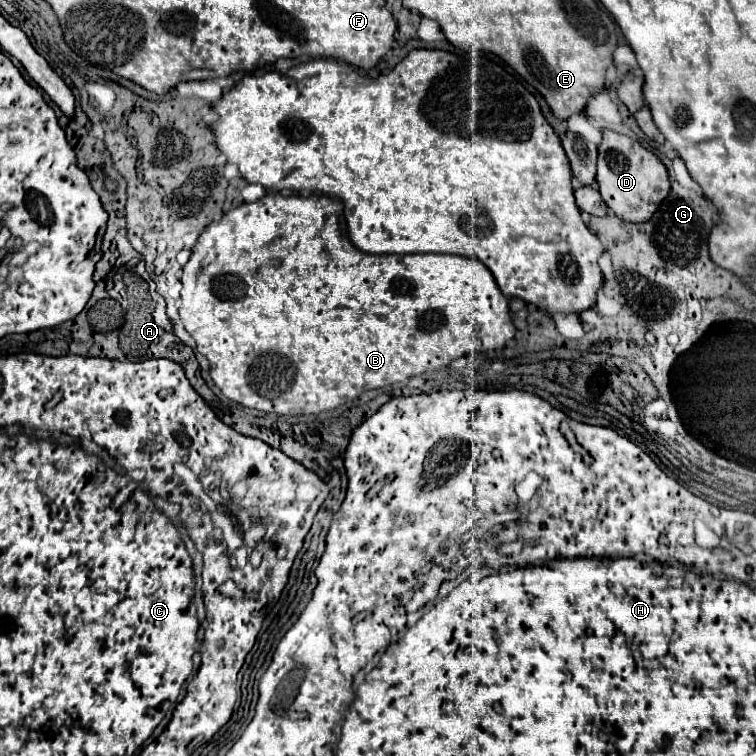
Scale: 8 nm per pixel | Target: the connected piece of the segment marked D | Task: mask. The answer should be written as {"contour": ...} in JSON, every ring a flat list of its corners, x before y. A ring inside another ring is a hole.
{"contour":[[604,130,604,140,598,146,598,190,606,206,624,222,648,222,670,192,666,166,636,140]]}

